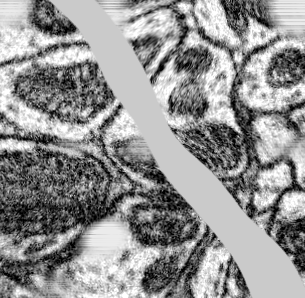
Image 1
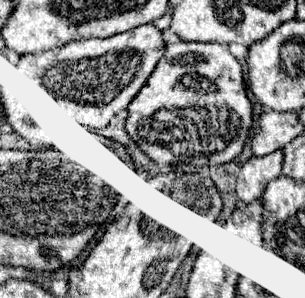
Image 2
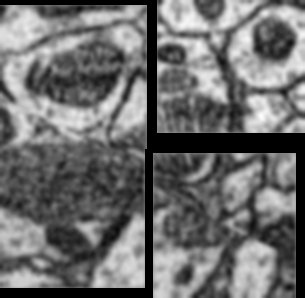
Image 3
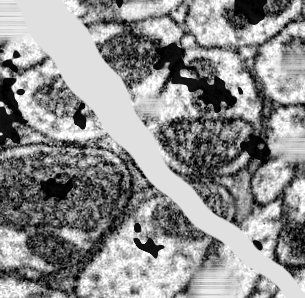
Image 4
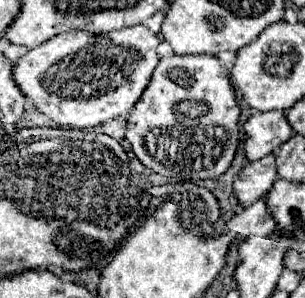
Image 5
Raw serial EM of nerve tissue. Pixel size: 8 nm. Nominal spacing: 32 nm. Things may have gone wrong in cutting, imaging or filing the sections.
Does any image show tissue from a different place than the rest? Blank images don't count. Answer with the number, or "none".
none

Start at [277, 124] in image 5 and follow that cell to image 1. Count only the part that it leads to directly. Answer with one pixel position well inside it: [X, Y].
[271, 133]

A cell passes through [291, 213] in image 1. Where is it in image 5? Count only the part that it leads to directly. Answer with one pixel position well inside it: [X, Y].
[304, 213]

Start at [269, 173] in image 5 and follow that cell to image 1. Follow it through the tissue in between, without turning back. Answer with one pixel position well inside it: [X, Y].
[267, 188]

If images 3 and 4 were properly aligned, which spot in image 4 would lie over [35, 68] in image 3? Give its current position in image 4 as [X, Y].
[38, 85]

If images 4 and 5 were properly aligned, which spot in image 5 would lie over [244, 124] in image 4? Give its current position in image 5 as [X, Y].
[220, 131]

